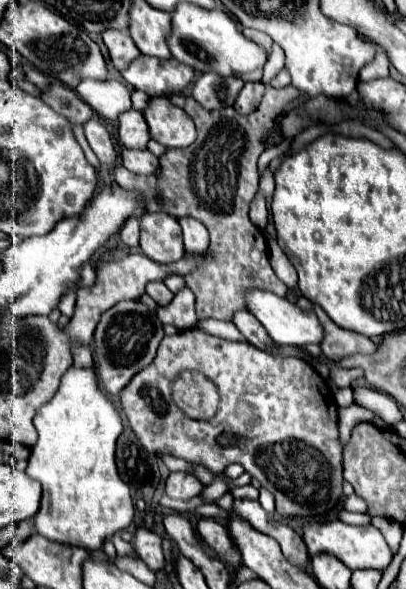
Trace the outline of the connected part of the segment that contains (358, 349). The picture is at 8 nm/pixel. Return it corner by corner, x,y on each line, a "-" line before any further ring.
314,303
314,313
324,327
322,353
328,359
344,359
344,357
354,355
354,353
374,353
376,347
368,337
364,337
360,333
340,329
316,303

